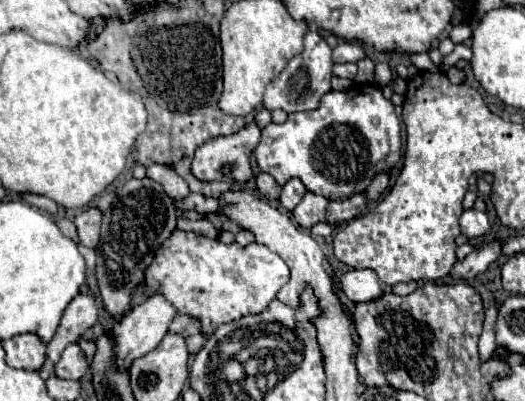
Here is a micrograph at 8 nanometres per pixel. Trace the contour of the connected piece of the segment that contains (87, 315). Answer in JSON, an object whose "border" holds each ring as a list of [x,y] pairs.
{"border":[[[78,294],[70,304],[68,310],[64,310],[64,318],[60,320],[60,326],[54,334],[54,338],[48,342],[48,354],[44,360],[44,366],[38,370],[42,378],[48,378],[54,372],[54,366],[64,352],[64,348],[72,342],[76,342],[86,328],[92,328],[98,318],[98,308],[92,296]]]}

